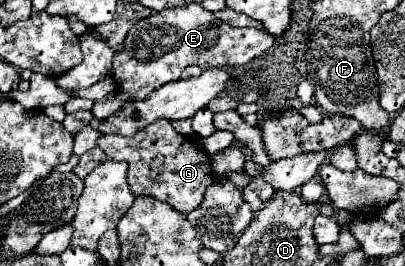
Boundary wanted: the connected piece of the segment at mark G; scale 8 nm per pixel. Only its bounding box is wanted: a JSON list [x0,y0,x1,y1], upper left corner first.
[98,118,216,214]

